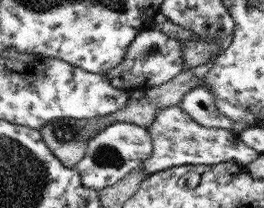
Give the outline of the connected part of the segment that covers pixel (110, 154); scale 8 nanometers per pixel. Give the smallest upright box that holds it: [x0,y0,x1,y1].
[75,122,153,191]

